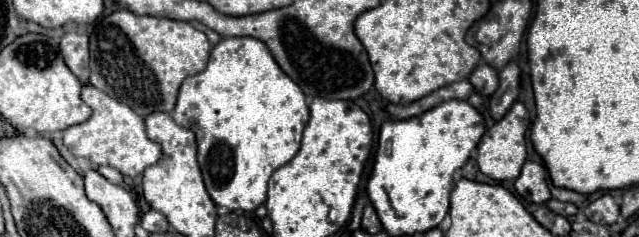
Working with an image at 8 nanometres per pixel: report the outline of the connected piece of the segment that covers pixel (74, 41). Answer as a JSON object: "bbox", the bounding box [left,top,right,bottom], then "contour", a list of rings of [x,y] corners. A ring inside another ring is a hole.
{"bbox":[60,31,90,83],"contour":[[[78,31],[64,33],[64,37],[60,41],[60,53],[62,53],[68,69],[82,83],[88,83],[88,75],[90,75],[90,69],[88,69],[88,61],[90,61],[88,37],[84,33],[78,33]]]}

